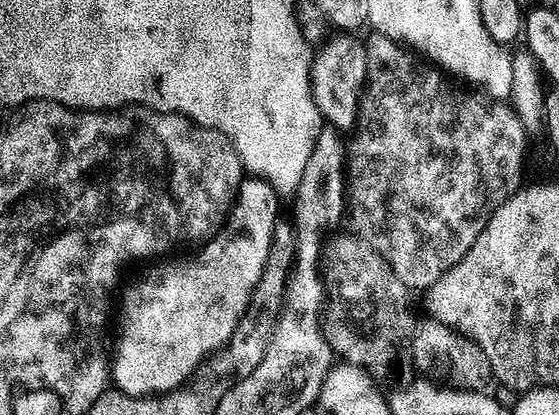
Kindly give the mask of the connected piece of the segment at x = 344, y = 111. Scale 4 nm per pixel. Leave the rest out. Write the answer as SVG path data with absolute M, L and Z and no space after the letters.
M351 37L341 38L345 39L331 40L318 55L316 52L312 56L309 68L309 88L322 120L328 126L347 133L353 129L350 119L359 119L359 104L355 102L353 95L364 92L367 61L364 48L361 48L359 43L356 44Z

